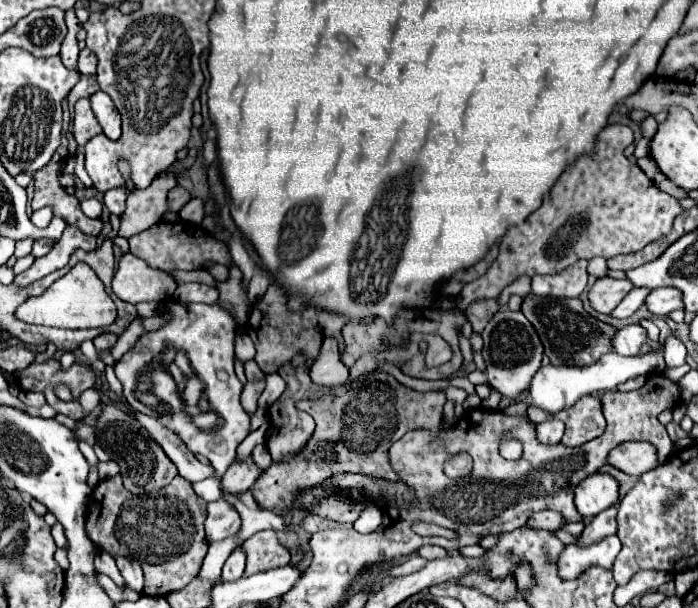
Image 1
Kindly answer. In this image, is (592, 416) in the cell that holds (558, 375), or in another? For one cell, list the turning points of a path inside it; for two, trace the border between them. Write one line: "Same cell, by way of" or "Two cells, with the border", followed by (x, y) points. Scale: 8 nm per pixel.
Two cells, with the border (530, 405), (542, 408), (547, 412), (557, 413), (562, 411), (562, 409), (570, 408), (582, 397), (594, 394), (599, 395)

